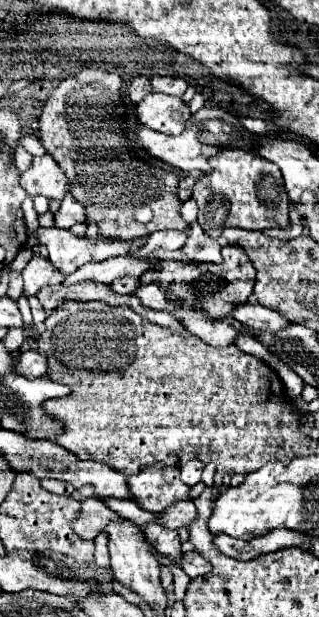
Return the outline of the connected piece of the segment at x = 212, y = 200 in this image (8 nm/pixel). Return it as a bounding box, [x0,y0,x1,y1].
[192,149,290,237]

